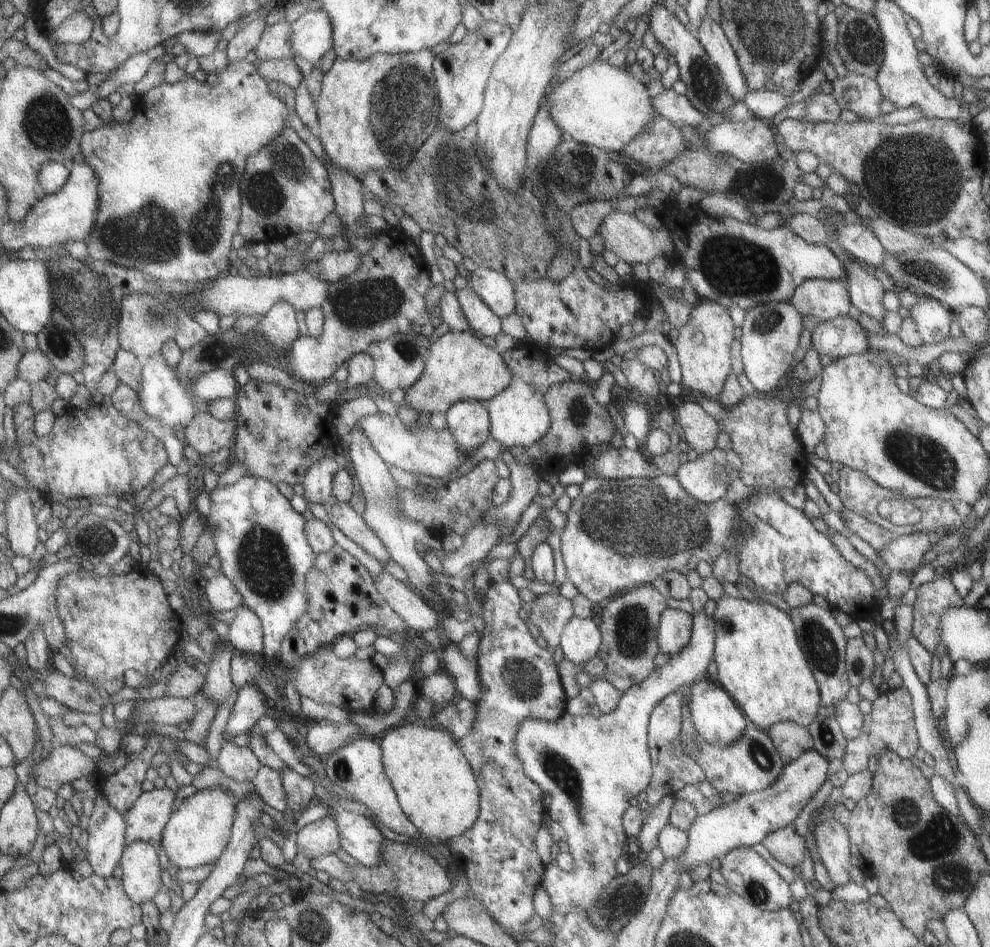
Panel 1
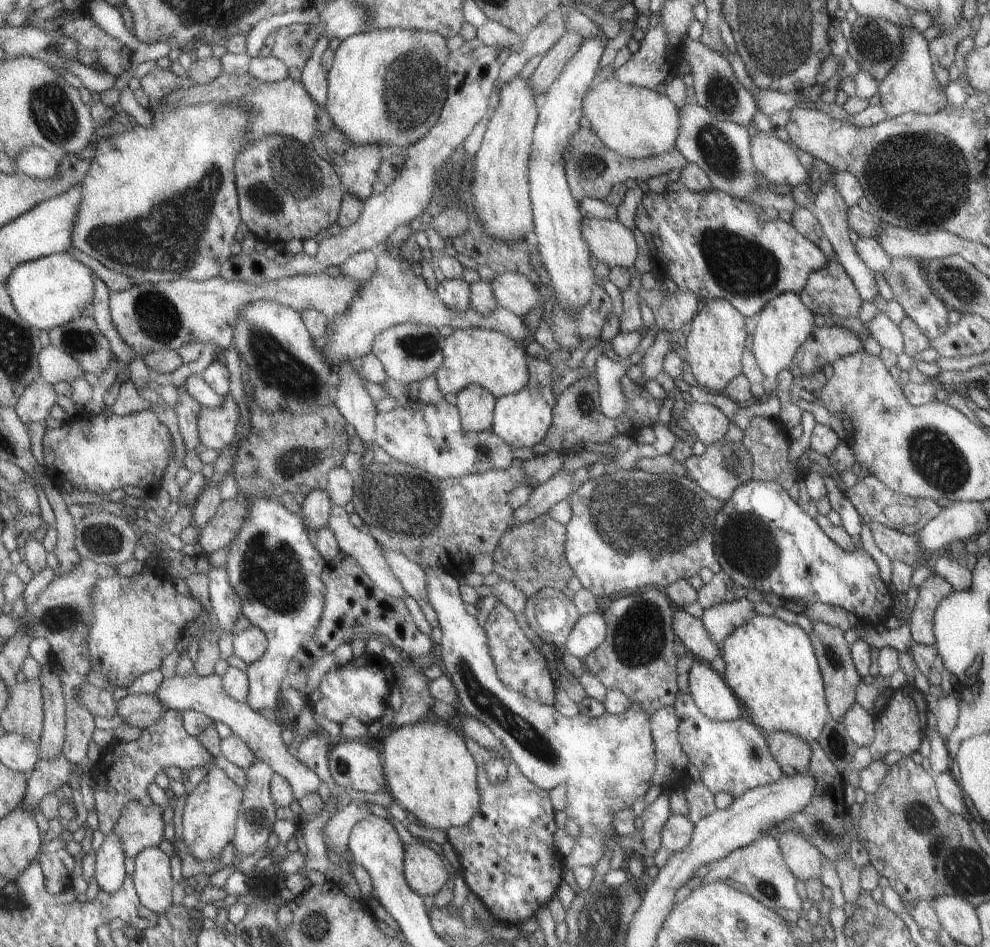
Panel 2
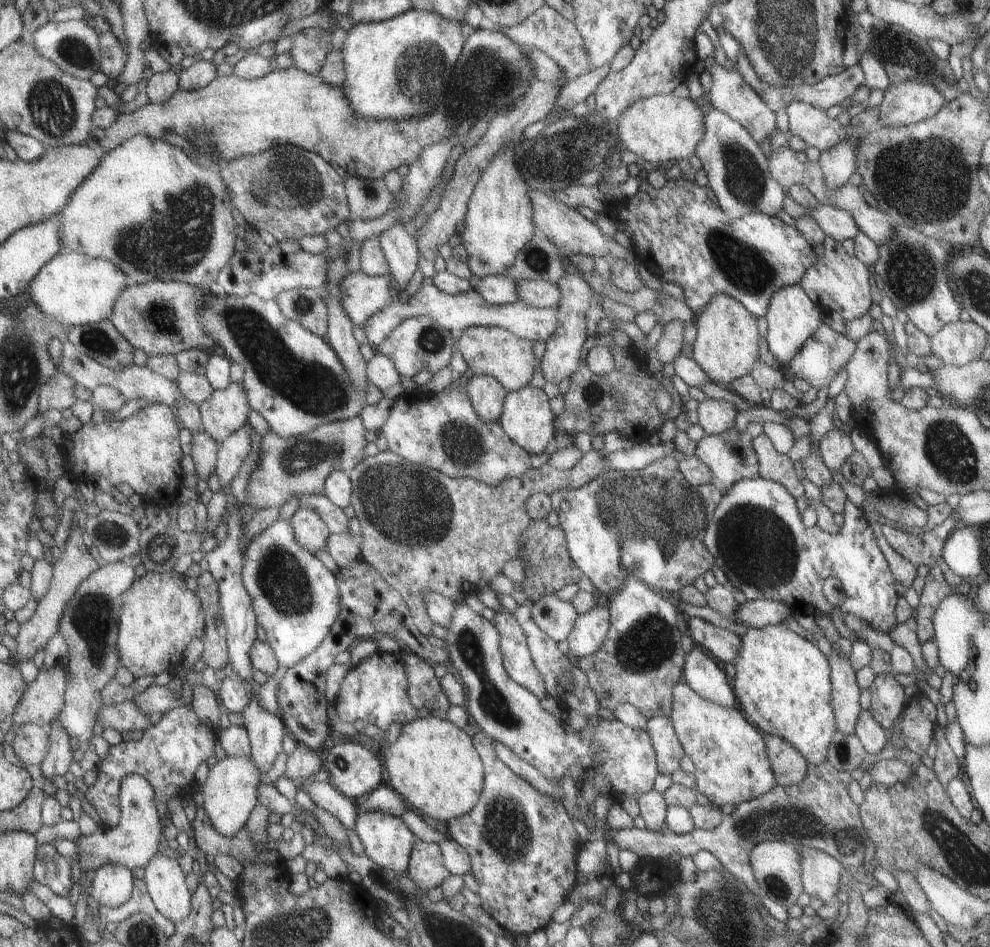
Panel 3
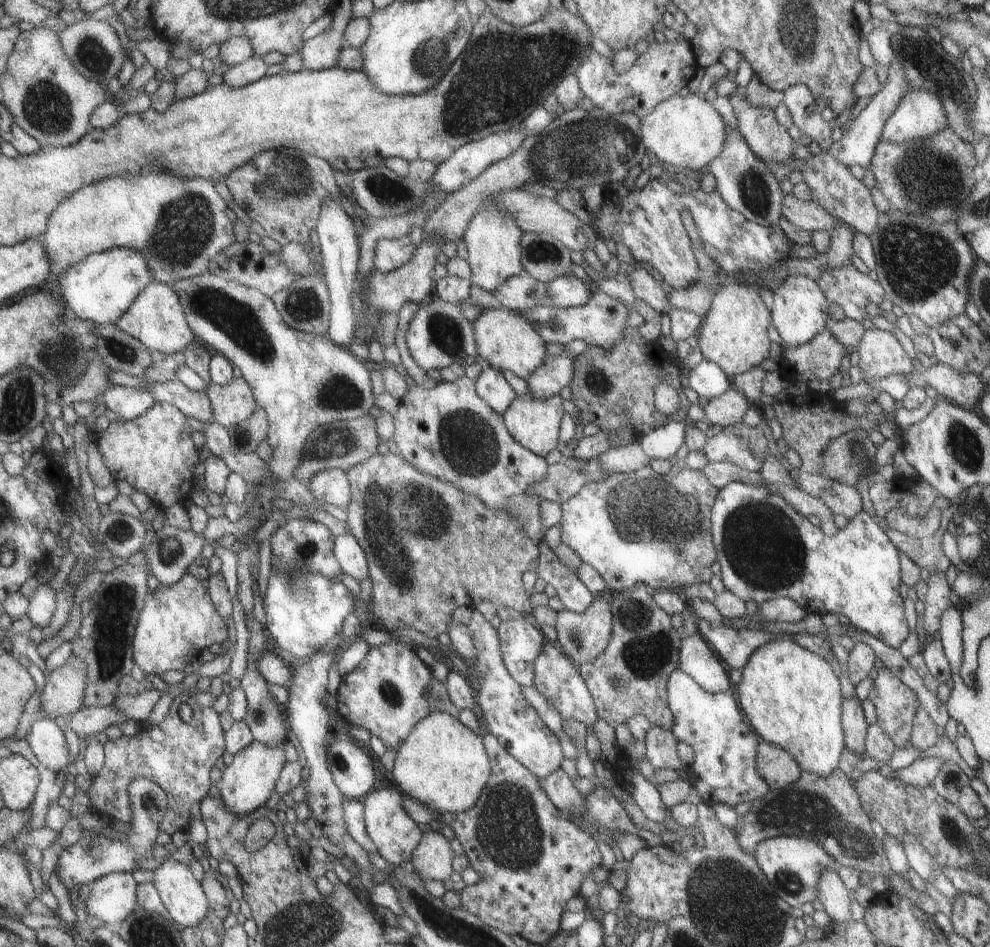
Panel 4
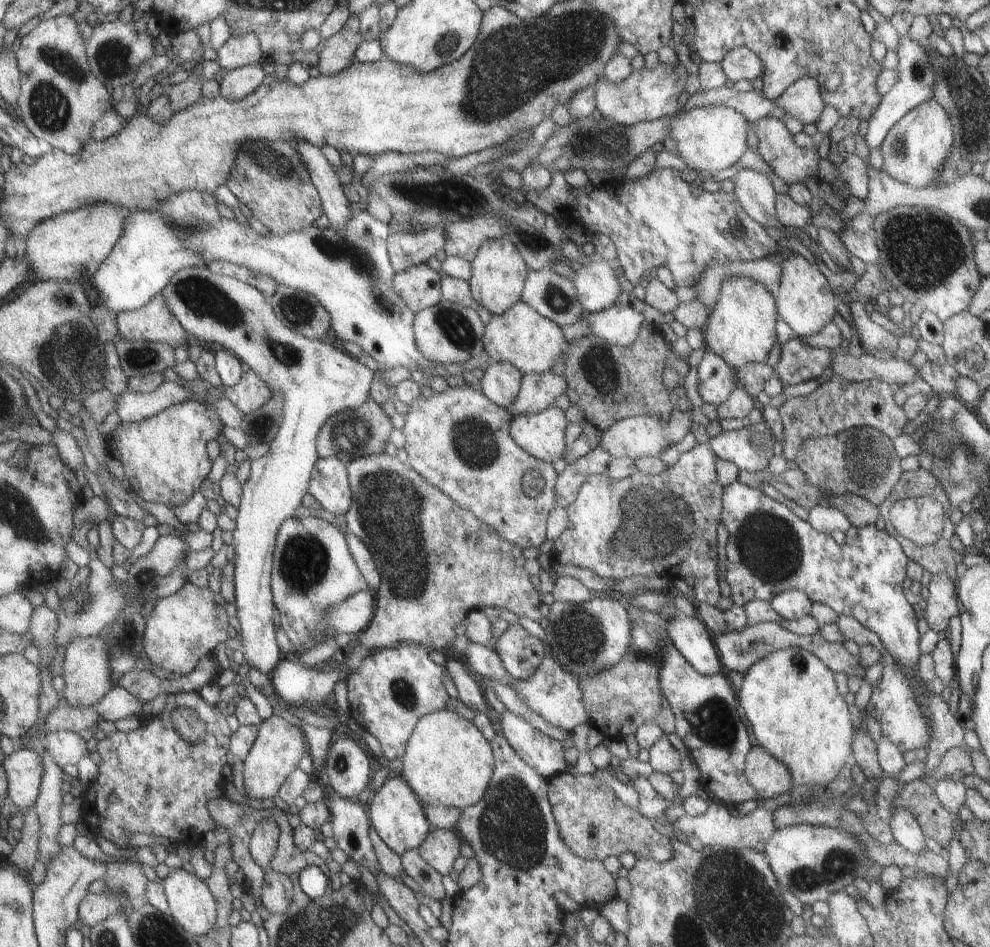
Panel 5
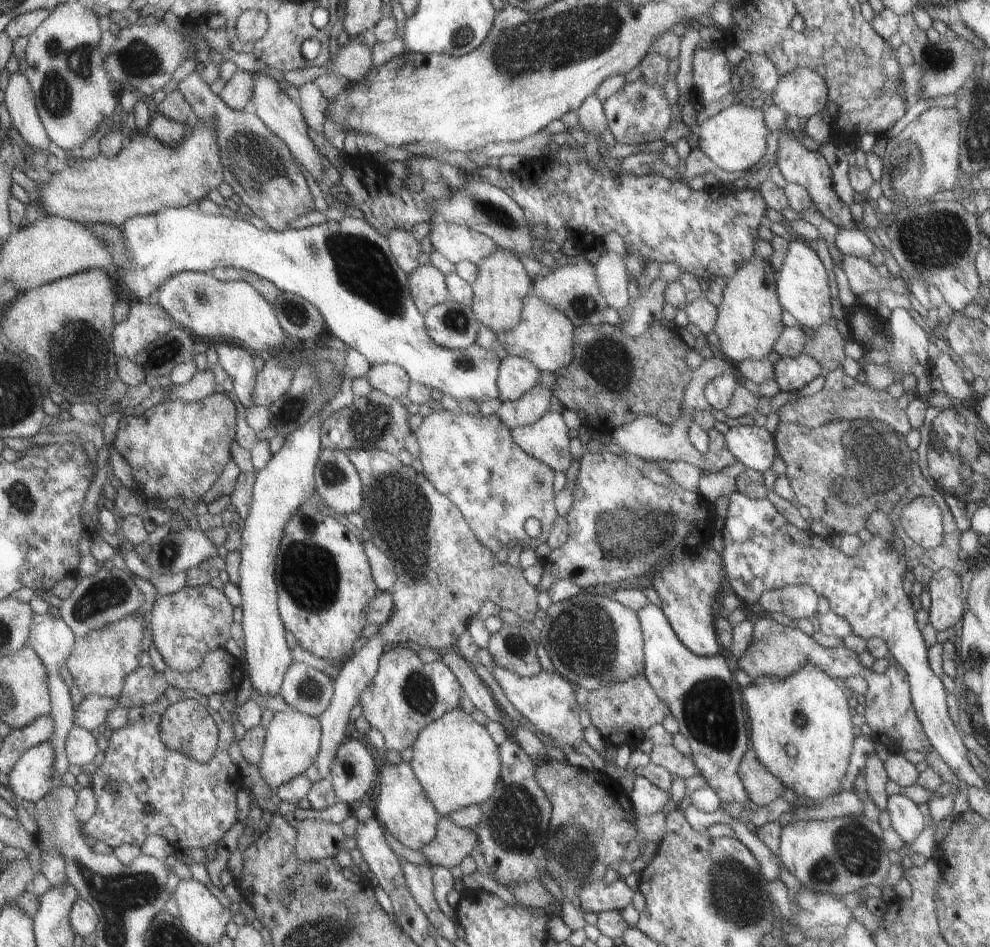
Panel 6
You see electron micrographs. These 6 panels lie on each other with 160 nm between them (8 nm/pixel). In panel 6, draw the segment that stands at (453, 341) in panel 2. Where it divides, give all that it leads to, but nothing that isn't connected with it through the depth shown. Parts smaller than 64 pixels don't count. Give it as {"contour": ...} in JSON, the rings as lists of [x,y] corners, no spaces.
{"contour":[[[529,293],[525,296],[519,324],[510,331],[497,333],[495,344],[501,344],[508,355],[524,358],[539,370],[554,373],[573,360],[573,325],[563,311]]]}

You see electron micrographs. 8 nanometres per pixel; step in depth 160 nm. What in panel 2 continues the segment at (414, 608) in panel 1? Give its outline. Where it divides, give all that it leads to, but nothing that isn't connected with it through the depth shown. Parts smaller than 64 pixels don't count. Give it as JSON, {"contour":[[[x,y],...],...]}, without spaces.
{"contour":[[[332,506],[328,527],[338,537],[341,551],[354,556],[377,587],[397,600],[398,598],[406,600],[407,594],[404,586],[389,566],[382,546],[371,534],[357,528],[351,522],[351,518],[343,506]]]}

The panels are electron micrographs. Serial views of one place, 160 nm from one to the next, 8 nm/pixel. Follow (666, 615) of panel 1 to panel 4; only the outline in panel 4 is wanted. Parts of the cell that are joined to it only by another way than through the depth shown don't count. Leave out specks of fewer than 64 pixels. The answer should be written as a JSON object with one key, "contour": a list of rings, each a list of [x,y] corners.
{"contour":[[[695,619],[696,633],[703,638],[703,642],[716,655],[726,670],[740,671],[747,658],[767,640],[778,636],[771,636],[769,632],[755,629],[732,629],[707,620]]]}

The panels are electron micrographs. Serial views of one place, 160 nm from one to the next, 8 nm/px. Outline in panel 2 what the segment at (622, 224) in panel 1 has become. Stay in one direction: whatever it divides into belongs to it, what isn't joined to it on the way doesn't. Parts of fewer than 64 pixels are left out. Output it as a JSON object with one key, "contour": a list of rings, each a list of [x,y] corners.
{"contour":[[[581,219],[578,231],[589,256],[607,267],[627,269],[635,262],[635,240],[620,222],[607,219]]]}

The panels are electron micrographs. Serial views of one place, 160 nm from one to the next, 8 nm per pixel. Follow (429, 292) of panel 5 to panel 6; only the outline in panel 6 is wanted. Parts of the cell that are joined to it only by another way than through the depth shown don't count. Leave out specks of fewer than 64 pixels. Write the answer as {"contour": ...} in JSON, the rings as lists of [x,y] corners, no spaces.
{"contour":[[[431,264],[417,267],[410,275],[409,284],[414,301],[425,314],[433,307],[450,300],[450,290],[446,283],[446,274]]]}

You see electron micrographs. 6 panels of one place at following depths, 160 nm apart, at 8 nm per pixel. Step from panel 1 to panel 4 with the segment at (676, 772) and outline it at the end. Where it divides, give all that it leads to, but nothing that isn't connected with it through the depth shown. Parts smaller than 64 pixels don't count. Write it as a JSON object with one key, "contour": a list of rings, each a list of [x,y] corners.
{"contour":[[[649,726],[642,742],[645,744],[644,758],[654,771],[679,771],[683,768],[676,754],[678,741],[670,730],[661,728],[661,726]]]}

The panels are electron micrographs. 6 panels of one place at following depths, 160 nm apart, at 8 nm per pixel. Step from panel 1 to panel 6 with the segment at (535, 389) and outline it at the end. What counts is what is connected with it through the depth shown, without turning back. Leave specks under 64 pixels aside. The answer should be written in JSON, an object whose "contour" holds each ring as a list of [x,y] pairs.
{"contour":[[[547,411],[541,419],[536,420],[530,425],[511,429],[511,436],[514,443],[519,445],[524,453],[530,457],[535,457],[539,462],[546,464],[549,468],[565,472],[566,468],[571,464],[571,456],[569,456],[569,432],[561,420],[561,413]]]}

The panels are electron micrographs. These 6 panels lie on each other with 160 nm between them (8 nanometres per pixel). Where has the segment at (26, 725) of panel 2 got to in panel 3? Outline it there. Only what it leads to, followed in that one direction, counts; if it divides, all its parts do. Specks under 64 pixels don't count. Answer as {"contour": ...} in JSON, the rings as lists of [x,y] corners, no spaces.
{"contour":[[[61,665],[50,669],[41,668],[15,711],[16,726],[52,724],[66,707],[68,678],[69,675]]]}

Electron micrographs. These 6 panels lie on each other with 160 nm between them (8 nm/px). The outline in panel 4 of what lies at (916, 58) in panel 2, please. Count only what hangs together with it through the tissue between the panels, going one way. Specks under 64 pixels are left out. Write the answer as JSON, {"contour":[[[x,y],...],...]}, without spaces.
{"contour":[[[908,89],[897,108],[891,112],[891,116],[885,120],[881,128],[880,140],[893,142],[894,144],[909,144],[913,140],[929,138],[937,130],[947,125],[941,102],[931,92],[920,89]]]}

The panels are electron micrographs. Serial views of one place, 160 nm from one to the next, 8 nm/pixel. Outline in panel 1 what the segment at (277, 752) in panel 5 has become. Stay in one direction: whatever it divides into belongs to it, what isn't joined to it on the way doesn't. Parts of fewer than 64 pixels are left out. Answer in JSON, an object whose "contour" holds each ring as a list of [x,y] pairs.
{"contour":[[[220,786],[197,791],[186,798],[163,830],[160,844],[169,866],[180,870],[215,865],[230,844],[236,818],[235,807],[238,807],[238,800]]]}

